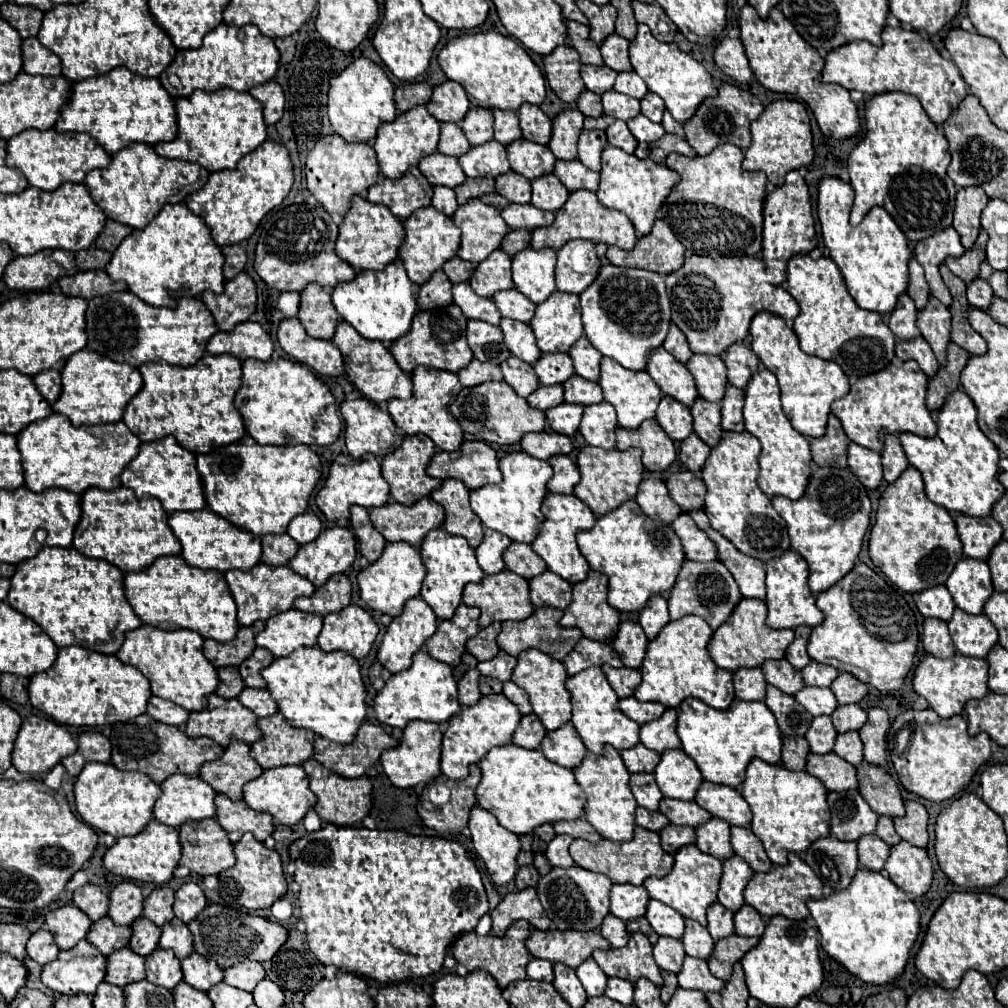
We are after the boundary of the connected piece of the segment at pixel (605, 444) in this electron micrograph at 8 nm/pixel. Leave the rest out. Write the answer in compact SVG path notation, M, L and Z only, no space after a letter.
M608 402L584 406L584 416L580 422L580 434L592 446L612 450L616 444L614 430L618 426L614 406Z

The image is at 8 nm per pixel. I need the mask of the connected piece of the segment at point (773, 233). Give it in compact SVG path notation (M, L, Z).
M792 170L786 174L786 182L782 186L774 186L768 190L764 198L764 230L762 230L762 258L766 262L766 278L774 286L782 284L786 280L786 262L794 254L804 254L816 248L816 230L814 230L814 218L812 218L812 206L810 196L804 178Z

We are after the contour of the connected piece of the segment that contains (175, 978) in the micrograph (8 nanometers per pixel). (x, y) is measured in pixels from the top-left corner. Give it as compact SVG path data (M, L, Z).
M158 948L146 956L146 980L168 990L172 990L182 980L180 960L172 954L172 950Z

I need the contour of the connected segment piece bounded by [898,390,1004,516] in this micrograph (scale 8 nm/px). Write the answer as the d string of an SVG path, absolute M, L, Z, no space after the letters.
M956 390L944 400L938 410L938 434L934 438L912 432L900 432L898 438L908 462L920 470L926 496L934 504L968 516L988 516L994 502L1004 494L1004 486L998 482L998 448L978 428L974 402L964 390Z

